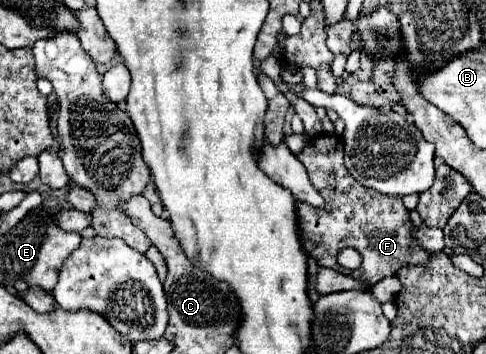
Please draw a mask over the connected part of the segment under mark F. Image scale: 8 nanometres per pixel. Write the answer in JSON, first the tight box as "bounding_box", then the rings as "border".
{"bounding_box":[298,135,432,285],"border":[[[336,135],[310,137],[304,151],[298,155],[310,175],[312,185],[326,199],[324,209],[310,207],[308,203],[298,203],[300,235],[308,255],[312,255],[322,267],[346,273],[336,257],[342,249],[352,247],[362,255],[362,265],[354,271],[348,269],[348,275],[368,281],[368,285],[376,285],[380,279],[396,275],[404,265],[426,265],[432,255],[412,235],[414,225],[410,221],[410,211],[404,207],[402,199],[380,195],[378,191],[354,181],[348,175],[342,157],[342,141]]]}

